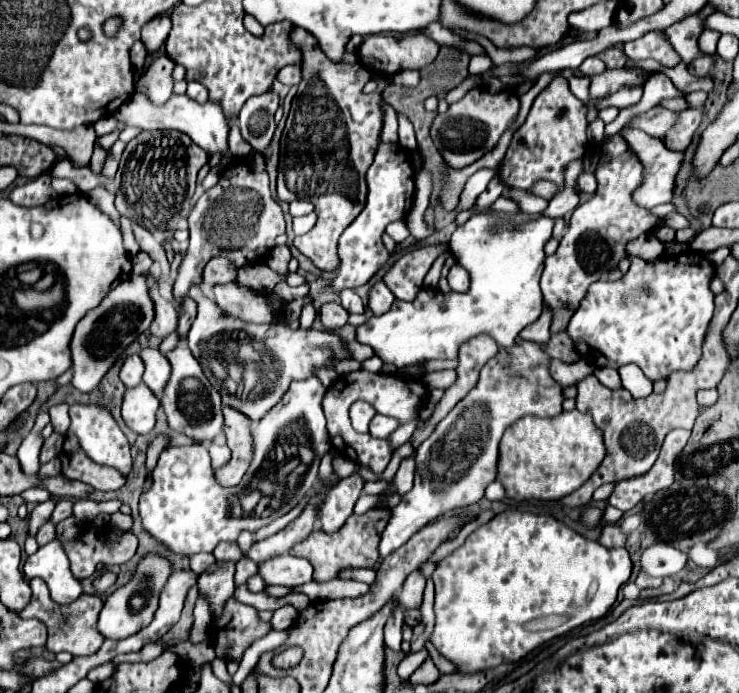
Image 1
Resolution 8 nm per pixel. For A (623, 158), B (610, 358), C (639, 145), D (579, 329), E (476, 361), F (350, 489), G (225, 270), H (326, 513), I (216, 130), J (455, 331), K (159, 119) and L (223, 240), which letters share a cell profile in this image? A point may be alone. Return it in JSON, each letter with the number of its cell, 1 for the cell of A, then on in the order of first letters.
{"A":1,"B":2,"C":3,"D":2,"E":4,"F":5,"G":6,"H":5,"I":7,"J":8,"K":7,"L":9}

